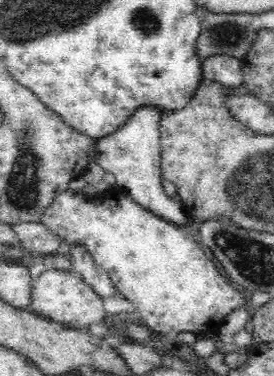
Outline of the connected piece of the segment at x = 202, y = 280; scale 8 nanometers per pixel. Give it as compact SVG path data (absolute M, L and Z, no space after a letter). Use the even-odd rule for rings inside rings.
M115 184L103 195L89 198L73 189L64 191L49 205L40 222L65 243L84 247L93 256L95 263L109 274L113 285L134 305L133 311L139 315L140 322L159 333L190 331L196 335L205 335L218 332L232 311L248 303L245 295L220 275L215 263L205 255L203 245L197 243L195 236L189 232L188 226L173 225L145 210L127 196L127 191Z

